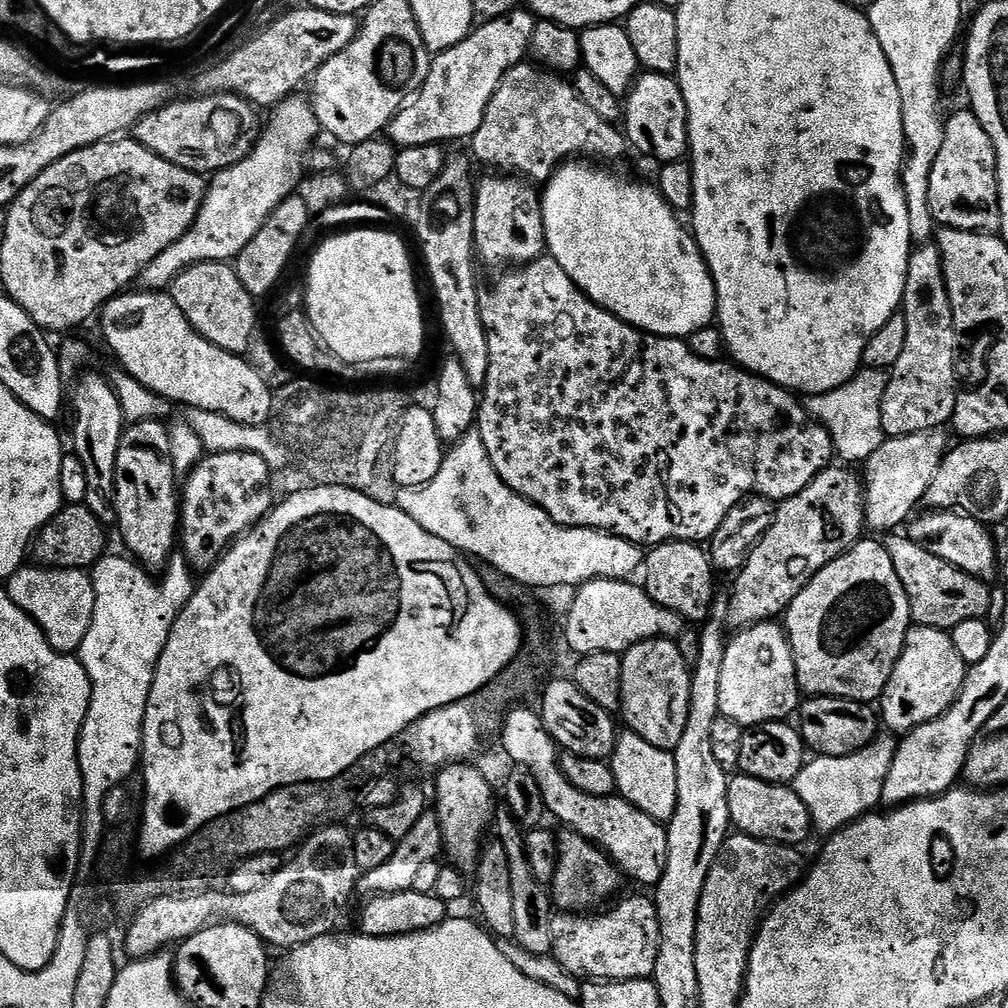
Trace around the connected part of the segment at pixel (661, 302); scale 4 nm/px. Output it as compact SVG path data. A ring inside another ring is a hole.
M565 162L556 169L552 179L547 181L543 189L542 199L544 201L544 239L547 251L570 274L570 278L590 299L600 308L605 308L610 314L614 314L622 322L626 322L632 328L642 332L649 332L655 336L675 336L687 338L694 334L694 330L707 328L716 320L716 287L712 272L708 269L708 263L704 261L704 255L696 244L696 238L687 227L680 225L681 217L664 200L659 187L648 184L639 184L636 180L623 180L612 172L607 172L607 167L593 166L588 162Z

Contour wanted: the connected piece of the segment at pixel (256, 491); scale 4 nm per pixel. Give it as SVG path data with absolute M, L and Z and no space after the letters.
M226 452L205 454L187 473L180 496L179 543L193 573L204 574L248 531L260 523L274 507L273 469L258 454Z

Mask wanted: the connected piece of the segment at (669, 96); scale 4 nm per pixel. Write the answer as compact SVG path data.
M644 72L637 76L622 104L622 128L635 151L637 148L642 155L653 156L660 164L685 159L689 155L688 111L675 75Z

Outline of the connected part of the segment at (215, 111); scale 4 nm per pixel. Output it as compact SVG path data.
M234 92L196 94L193 97L193 100L173 99L146 114L130 130L131 139L146 146L146 150L158 154L158 158L166 158L166 162L174 162L174 166L182 166L182 170L201 174L215 174L246 159L262 135L262 120L260 124L259 118L256 117L257 109Z

